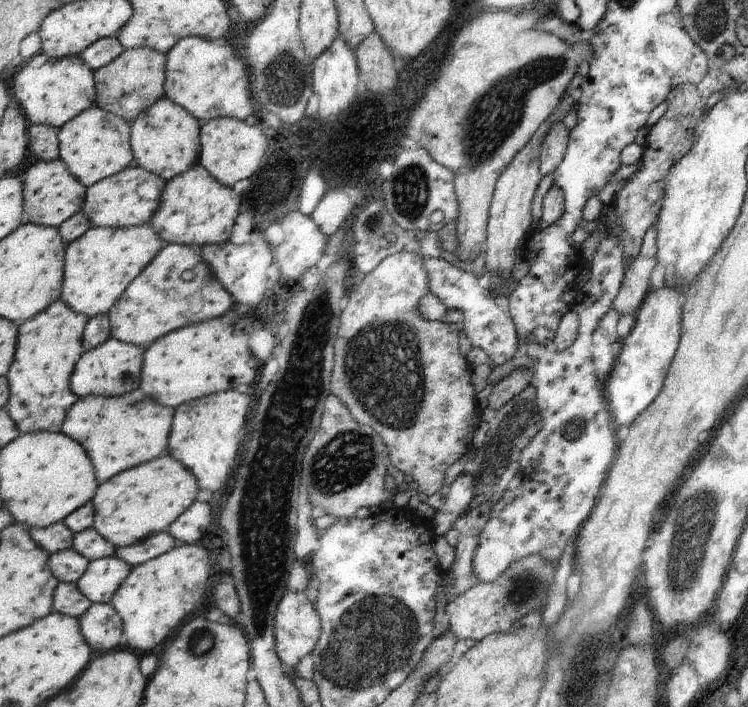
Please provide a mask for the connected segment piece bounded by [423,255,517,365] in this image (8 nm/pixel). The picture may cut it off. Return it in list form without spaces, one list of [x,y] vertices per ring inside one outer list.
[[[423,256],[429,274],[429,293],[437,296],[449,310],[463,312],[462,332],[473,348],[479,348],[495,365],[503,364],[517,352],[517,339],[509,315],[504,314],[492,296],[484,289],[479,278],[468,268],[461,268],[451,259]]]

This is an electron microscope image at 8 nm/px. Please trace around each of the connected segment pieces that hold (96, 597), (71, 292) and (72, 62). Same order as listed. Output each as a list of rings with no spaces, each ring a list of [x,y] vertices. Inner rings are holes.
[[[115,555],[90,561],[77,586],[92,603],[111,603],[113,595],[131,575],[133,567]]]
[[[150,224],[139,227],[93,225],[67,247],[61,300],[85,316],[108,314],[129,284],[153,262],[165,245]]]
[[[80,55],[48,59],[40,67],[25,65],[14,75],[15,99],[25,108],[31,122],[61,128],[85,110],[96,106],[97,85],[94,71]]]

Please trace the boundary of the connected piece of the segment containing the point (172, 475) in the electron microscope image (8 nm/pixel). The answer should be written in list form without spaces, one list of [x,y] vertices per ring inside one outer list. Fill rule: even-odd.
[[[166,452],[155,460],[129,468],[111,480],[100,482],[92,500],[96,508],[94,527],[116,547],[137,544],[150,536],[168,531],[197,502],[195,498],[199,490],[201,486],[195,474],[183,462]],[[111,501],[115,503],[115,510],[110,515],[103,516],[98,506]]]

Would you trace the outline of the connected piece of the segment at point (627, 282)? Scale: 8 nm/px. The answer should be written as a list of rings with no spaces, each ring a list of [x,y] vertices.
[[[653,224],[644,234],[639,254],[625,263],[627,268],[623,270],[623,280],[611,305],[619,317],[634,314],[649,290],[649,272],[656,264],[656,236]]]

